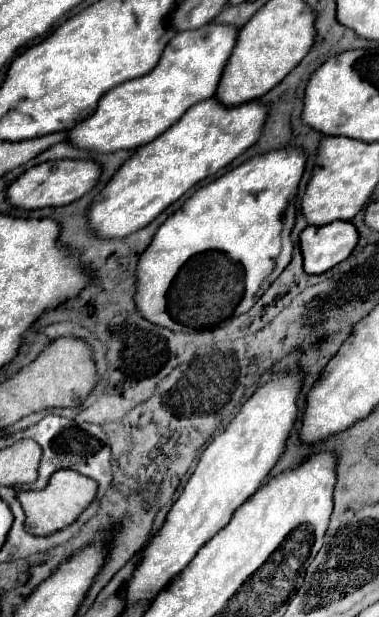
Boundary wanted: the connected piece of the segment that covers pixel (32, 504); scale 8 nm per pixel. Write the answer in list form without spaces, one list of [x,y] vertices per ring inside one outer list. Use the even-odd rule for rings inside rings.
[[[61,469],[53,473],[49,485],[43,491],[19,491],[17,493],[23,505],[23,511],[27,515],[25,519],[27,531],[31,535],[51,535],[75,523],[77,517],[91,505],[95,495],[97,495],[97,481],[91,481],[89,477],[83,477],[81,473],[75,473],[71,469]]]

